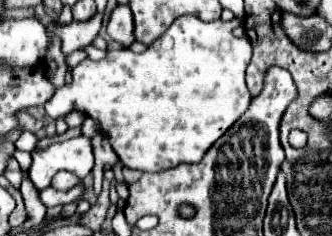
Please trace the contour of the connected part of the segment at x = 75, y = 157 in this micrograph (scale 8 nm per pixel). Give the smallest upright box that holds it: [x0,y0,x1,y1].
[29,136,93,190]

